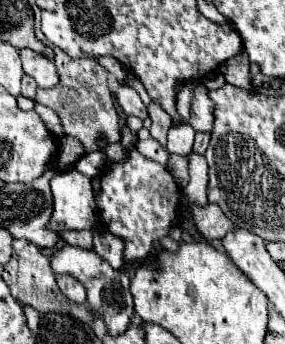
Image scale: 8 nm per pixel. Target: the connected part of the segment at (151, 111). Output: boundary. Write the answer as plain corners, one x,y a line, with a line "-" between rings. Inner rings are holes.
156,103
148,105
148,115
152,119
152,127
150,127
150,135
160,141
160,145
166,145
166,133
172,127
172,119
168,117
168,113
164,113

